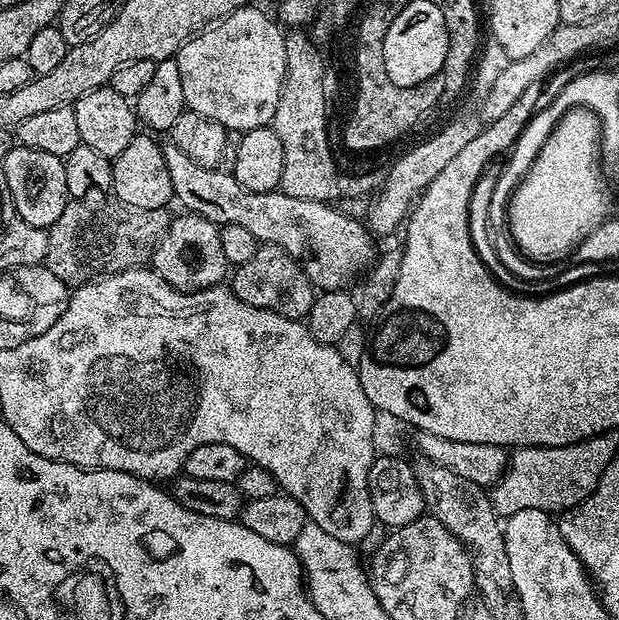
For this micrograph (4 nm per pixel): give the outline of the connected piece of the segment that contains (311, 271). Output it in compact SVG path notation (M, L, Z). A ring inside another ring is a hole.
M166 142L164 149L167 174L171 177L173 199L176 202L181 202L185 206L182 208L186 212L207 217L212 223L218 225L227 223L240 225L243 229L250 231L251 237L255 237L258 244L270 243L279 249L283 249L292 259L296 259L300 263L314 288L321 291L339 291L348 288L350 286L348 283L353 278L356 280L374 262L373 242L375 242L375 236L360 218L347 215L344 210L338 208L336 211L333 205L329 203L303 201L299 197L287 197L279 189L267 193L248 191L243 189L243 185L239 185L237 178L228 170L204 167L195 161L191 161L191 157L187 157L187 153L183 153L183 149L176 147L173 142Z

